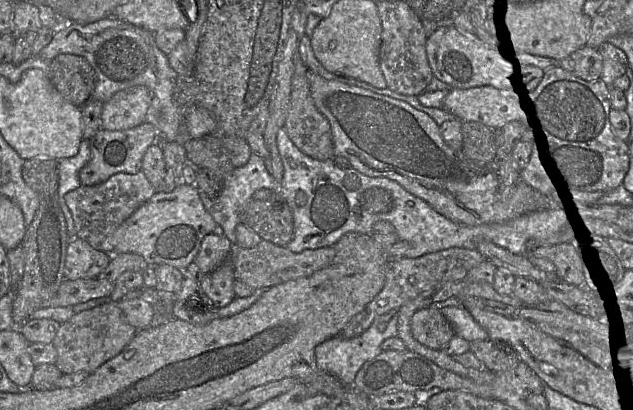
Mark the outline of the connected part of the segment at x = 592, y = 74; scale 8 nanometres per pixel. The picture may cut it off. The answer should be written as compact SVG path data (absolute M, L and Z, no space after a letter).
M586 44L563 58L560 66L586 80L596 80L601 78L603 61L598 49Z

